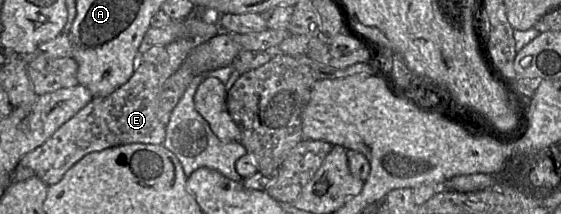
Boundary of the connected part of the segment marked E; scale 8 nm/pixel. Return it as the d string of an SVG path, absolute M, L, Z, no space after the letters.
M178 39L165 47L167 63L138 61L133 75L124 85L107 97L93 97L42 145L22 156L18 165L33 169L37 177L47 185L53 185L89 153L132 143L163 144L166 136L165 125L157 115L163 84L199 44L201 43L188 39Z

